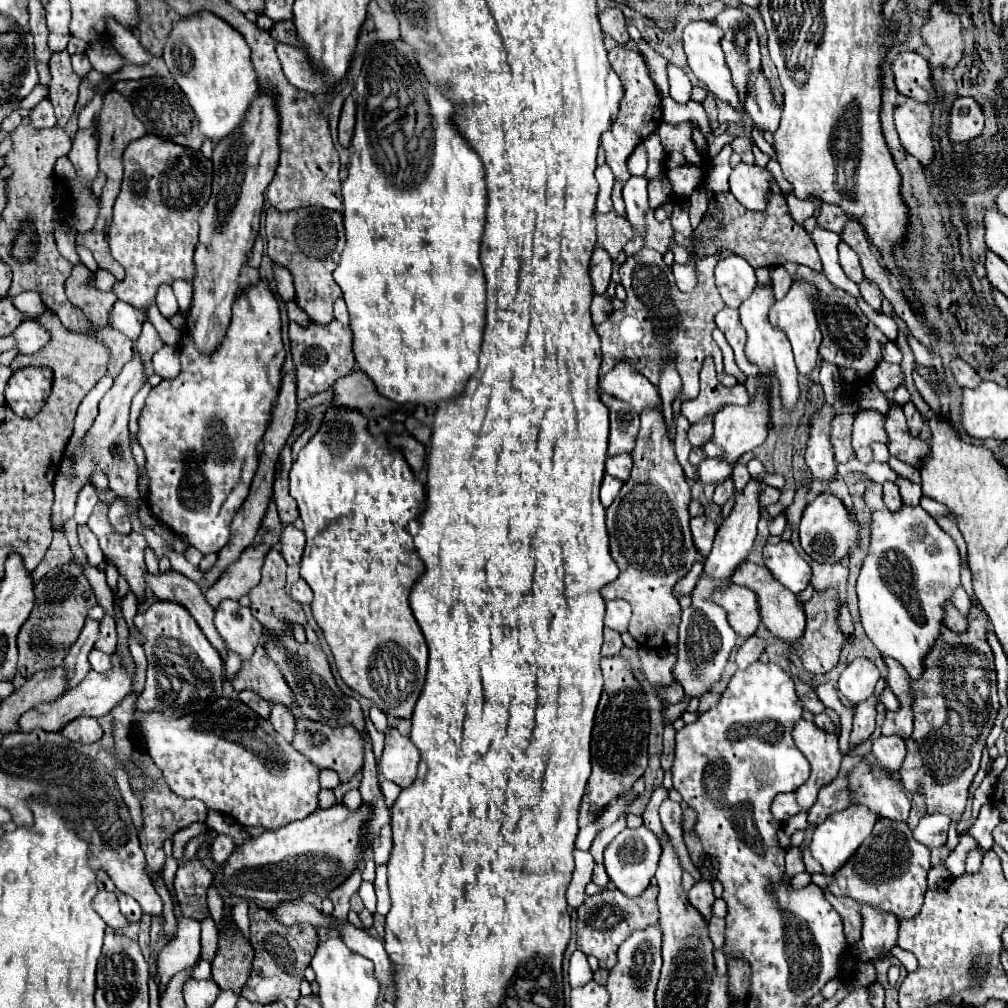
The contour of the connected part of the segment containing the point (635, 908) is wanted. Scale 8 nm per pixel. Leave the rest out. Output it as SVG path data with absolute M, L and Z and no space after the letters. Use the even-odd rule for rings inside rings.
M648 886L636 898L628 898L620 890L608 890L608 892L600 892L600 894L588 896L584 900L584 904L578 908L578 950L584 952L586 956L590 956L590 954L596 956L598 962L600 962L600 968L614 968L616 950L630 936L630 932L658 922L656 896L658 896L658 888L656 886ZM598 918L600 918L600 924L598 924ZM602 918L604 918L604 922L602 922ZM586 926L592 928L592 930L600 930L598 932L600 940L586 940Z

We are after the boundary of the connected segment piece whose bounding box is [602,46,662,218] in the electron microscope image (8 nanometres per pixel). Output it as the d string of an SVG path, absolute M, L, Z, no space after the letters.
M618 46L614 50L608 52L608 60L612 64L612 68L616 70L616 74L622 80L624 86L624 98L622 98L622 106L618 110L618 118L612 124L610 130L606 130L606 134L602 134L602 146L606 150L606 164L612 168L614 176L616 176L616 184L612 190L612 202L614 202L614 210L618 216L626 216L624 212L624 200L622 200L622 186L628 182L630 172L626 168L628 156L632 154L632 150L646 140L648 134L652 134L654 130L658 130L660 122L662 122L662 106L660 106L660 96L658 90L652 82L652 78L648 76L646 70L646 62L642 58L642 54L638 50L630 50L626 46Z

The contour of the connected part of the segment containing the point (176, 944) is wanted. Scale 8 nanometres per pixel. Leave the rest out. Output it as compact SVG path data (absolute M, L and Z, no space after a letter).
M168 858L166 866L164 866L164 884L174 902L174 916L178 922L178 932L176 932L176 938L172 942L168 942L162 948L162 952L158 954L158 974L160 974L158 992L160 992L160 996L164 994L168 982L174 974L178 974L186 968L192 968L200 958L200 924L198 924L198 920L192 920L192 918L186 918L184 914L180 914L178 898L172 888L176 870L178 870L176 860Z

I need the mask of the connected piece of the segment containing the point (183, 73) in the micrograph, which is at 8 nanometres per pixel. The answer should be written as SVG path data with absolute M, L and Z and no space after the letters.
M192 14L172 26L162 58L188 96L206 138L218 142L240 128L250 102L258 94L258 78L254 78L250 48L242 34L216 18L216 14Z

